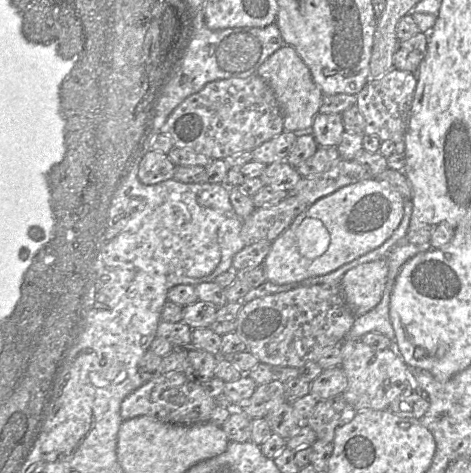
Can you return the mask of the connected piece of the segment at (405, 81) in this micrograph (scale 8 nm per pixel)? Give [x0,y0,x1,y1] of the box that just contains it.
[356,68,417,143]

